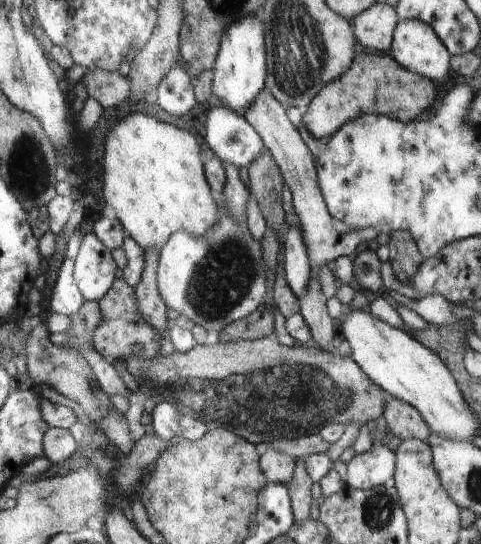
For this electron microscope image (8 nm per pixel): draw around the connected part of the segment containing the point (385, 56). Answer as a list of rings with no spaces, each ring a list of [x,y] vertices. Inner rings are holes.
[[[390,51],[381,53],[356,54],[355,61],[348,71],[338,80],[331,81],[308,104],[307,112],[303,114],[303,124],[306,131],[315,138],[328,139],[335,135],[347,121],[354,120],[364,114],[376,114],[396,118],[403,122],[424,117],[432,103],[440,97],[440,85],[420,74],[412,73],[391,56]]]

